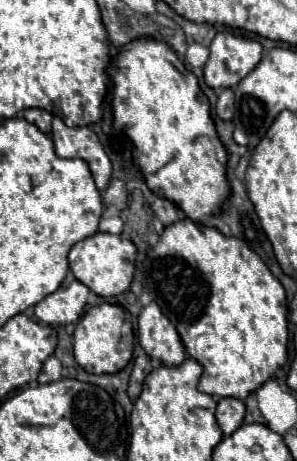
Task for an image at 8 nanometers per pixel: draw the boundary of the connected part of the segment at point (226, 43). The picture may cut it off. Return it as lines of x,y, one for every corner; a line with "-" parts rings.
218,32
210,44
210,58
204,66
204,80
212,88
236,88
260,62
262,44
230,32

